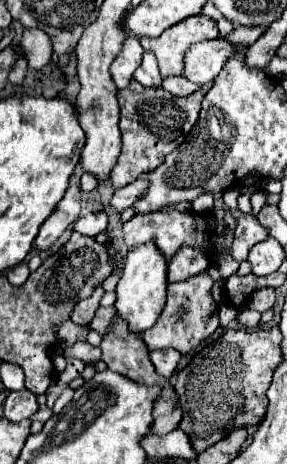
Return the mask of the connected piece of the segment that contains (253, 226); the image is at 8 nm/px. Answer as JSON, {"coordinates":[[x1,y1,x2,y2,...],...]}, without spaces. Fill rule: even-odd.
{"coordinates":[[241,214,235,230,235,242,233,242,233,256,243,262,247,258,247,252,257,242,269,238,269,230,257,222,257,216,253,214]]}

